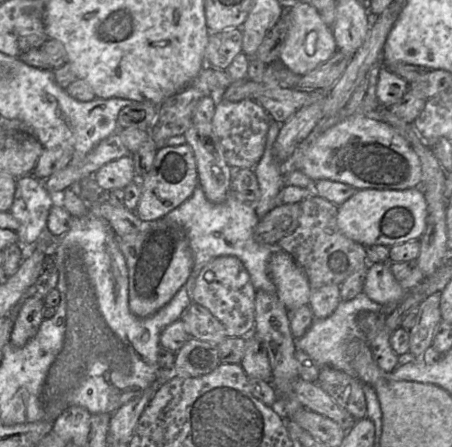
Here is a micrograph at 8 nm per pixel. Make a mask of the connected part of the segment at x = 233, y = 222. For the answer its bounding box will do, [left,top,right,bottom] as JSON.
[162,185,276,304]

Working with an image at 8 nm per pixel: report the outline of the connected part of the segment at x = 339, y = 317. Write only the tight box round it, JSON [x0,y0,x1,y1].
[295,291,382,378]

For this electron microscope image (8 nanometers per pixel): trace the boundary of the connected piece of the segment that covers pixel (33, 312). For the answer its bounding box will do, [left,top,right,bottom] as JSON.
[10,297,43,347]

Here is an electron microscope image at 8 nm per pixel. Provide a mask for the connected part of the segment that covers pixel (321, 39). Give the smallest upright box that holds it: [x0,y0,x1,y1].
[279,1,338,76]

